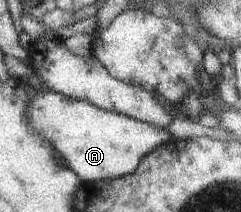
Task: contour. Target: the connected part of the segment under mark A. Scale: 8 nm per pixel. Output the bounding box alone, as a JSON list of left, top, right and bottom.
[27,86,176,184]

